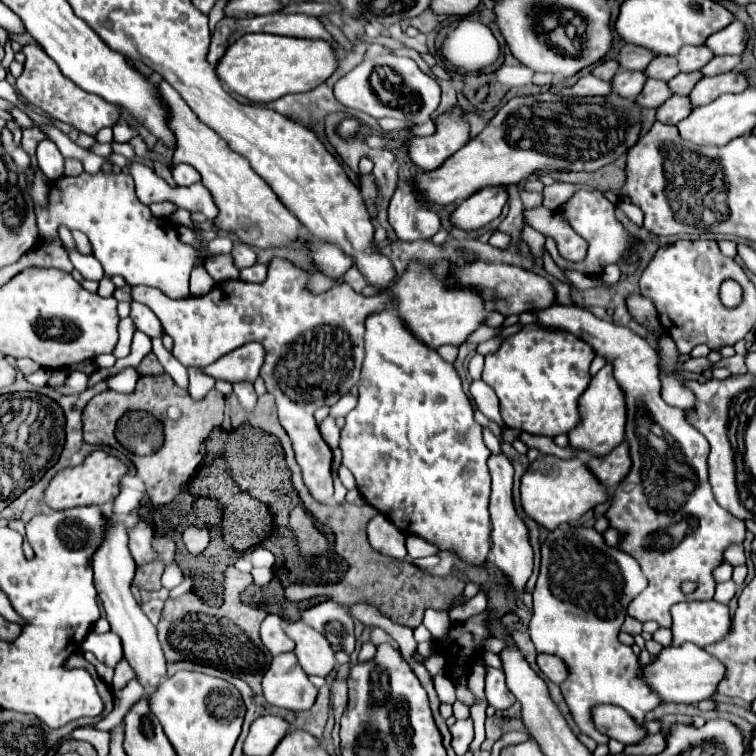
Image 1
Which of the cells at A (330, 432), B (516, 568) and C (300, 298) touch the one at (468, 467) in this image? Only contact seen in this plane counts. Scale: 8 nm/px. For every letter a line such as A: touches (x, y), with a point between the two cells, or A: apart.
A: touches (340, 436)
B: touches (488, 506)
C: touches (363, 339)

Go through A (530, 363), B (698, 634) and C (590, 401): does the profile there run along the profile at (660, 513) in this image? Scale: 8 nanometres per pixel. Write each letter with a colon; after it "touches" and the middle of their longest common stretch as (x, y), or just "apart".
A: touches (578, 337)
B: touches (684, 601)
C: touches (623, 393)

